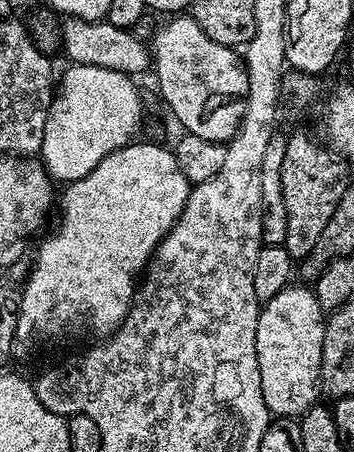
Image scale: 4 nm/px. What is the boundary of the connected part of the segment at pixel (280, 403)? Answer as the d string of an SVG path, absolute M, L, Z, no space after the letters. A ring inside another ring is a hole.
M290 286L279 290L275 298L260 305L261 313L255 330L255 354L259 358L259 374L263 402L277 418L299 418L312 404L318 403L321 392L321 363L323 362L323 334L325 333L326 309L319 306L312 287Z

